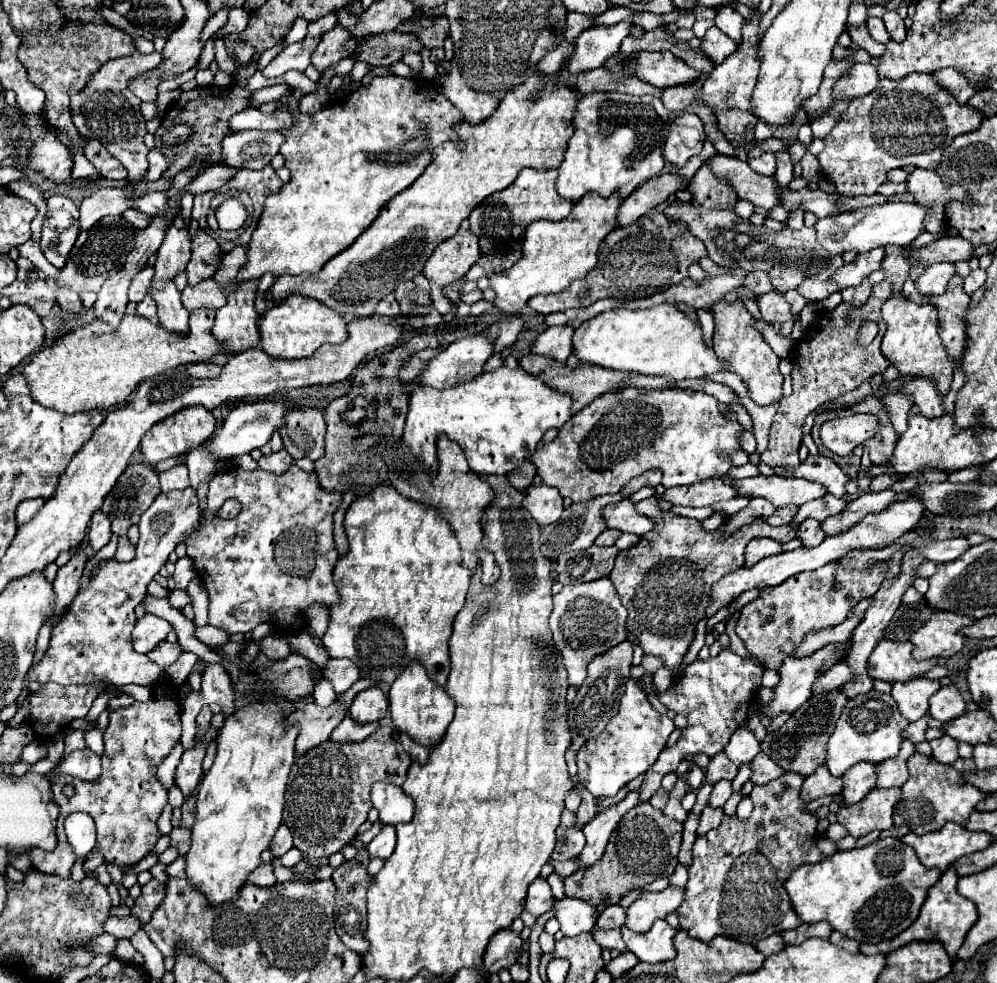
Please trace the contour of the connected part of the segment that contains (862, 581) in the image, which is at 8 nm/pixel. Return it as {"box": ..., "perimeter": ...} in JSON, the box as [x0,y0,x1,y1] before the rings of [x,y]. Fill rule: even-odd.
{"box":[736,561,888,669],"perimeter":[[[832,561],[820,569],[796,573],[776,587],[764,587],[758,599],[744,605],[736,633],[744,641],[748,653],[766,669],[780,669],[782,661],[800,647],[808,633],[842,623],[854,605],[872,597],[886,579],[886,569],[888,561],[870,563],[864,569],[852,569],[844,567],[840,561]]]}

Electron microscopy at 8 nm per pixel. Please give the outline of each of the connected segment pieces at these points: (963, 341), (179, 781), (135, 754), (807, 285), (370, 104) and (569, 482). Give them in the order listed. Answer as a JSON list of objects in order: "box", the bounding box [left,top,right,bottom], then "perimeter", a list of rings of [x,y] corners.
[{"box":[902,275,970,359],"perimeter":[[[954,275],[948,281],[948,289],[942,295],[920,295],[916,291],[916,283],[908,279],[904,283],[902,293],[916,303],[932,303],[938,309],[938,319],[940,319],[940,339],[952,359],[960,359],[966,351],[968,345],[968,335],[966,335],[966,313],[968,313],[968,303],[970,297],[962,289],[962,277]]]},{"box":[176,725,218,795],"perimeter":[[[208,725],[202,737],[194,739],[194,747],[184,751],[180,765],[176,767],[176,785],[184,791],[184,795],[192,795],[200,777],[202,777],[202,759],[206,755],[208,745],[218,737],[218,729]]]},{"box":[26,685,180,877],"perimeter":[[[160,685],[154,689],[154,699],[148,703],[134,703],[130,707],[122,707],[110,713],[110,723],[104,731],[104,753],[102,757],[102,775],[98,781],[80,781],[72,779],[70,785],[76,789],[72,797],[62,793],[64,785],[68,785],[68,777],[56,779],[52,783],[54,803],[60,807],[56,837],[58,845],[54,851],[32,849],[26,851],[32,865],[50,875],[70,877],[70,867],[76,861],[76,855],[64,833],[64,819],[74,811],[86,811],[92,815],[98,833],[98,849],[108,863],[128,865],[138,863],[146,857],[156,841],[160,839],[160,831],[156,819],[160,817],[168,793],[166,787],[156,777],[156,767],[170,753],[174,743],[180,739],[180,705],[176,701],[176,693],[168,685]]]},{"box":[798,277,840,303],"perimeter":[[[810,277],[810,279],[804,279],[804,281],[802,281],[802,285],[798,287],[798,291],[800,291],[800,295],[802,295],[806,301],[814,303],[814,301],[826,299],[830,293],[840,291],[840,289],[838,289],[838,285],[836,285],[832,279],[820,281],[820,279],[812,279],[812,277]]]},{"box":[240,77,464,279],"perimeter":[[[374,77],[370,85],[360,87],[346,99],[330,101],[316,115],[302,113],[294,95],[286,95],[280,99],[276,113],[282,111],[296,119],[290,129],[280,129],[286,139],[280,153],[286,159],[292,179],[280,189],[280,193],[266,199],[264,213],[248,243],[248,265],[240,271],[240,279],[260,279],[268,271],[276,277],[318,273],[328,259],[356,241],[356,237],[376,219],[378,211],[396,193],[410,187],[424,173],[432,163],[434,147],[446,141],[464,147],[454,129],[464,121],[462,111],[436,87],[414,91],[414,85],[406,85],[406,77]]]},{"box":[508,387,744,503],"perimeter":[[[626,387],[626,389],[620,389],[620,391],[614,391],[614,393],[604,393],[600,395],[598,399],[594,399],[592,405],[586,405],[582,411],[578,411],[560,431],[558,431],[558,437],[546,445],[542,445],[540,449],[534,451],[532,455],[532,461],[526,461],[524,465],[520,465],[518,469],[510,471],[508,473],[508,479],[512,483],[512,487],[524,491],[534,475],[536,475],[536,469],[538,469],[538,475],[542,477],[542,481],[548,485],[548,487],[556,487],[560,491],[562,497],[570,497],[574,503],[576,501],[588,501],[592,497],[598,497],[598,495],[604,495],[604,493],[618,493],[632,477],[638,477],[642,475],[644,471],[648,469],[660,469],[662,471],[662,485],[668,489],[668,487],[674,487],[674,485],[690,485],[690,483],[698,483],[698,481],[704,481],[704,479],[716,479],[716,477],[724,477],[728,473],[728,469],[732,467],[732,459],[730,455],[734,451],[740,449],[740,437],[744,433],[744,427],[738,423],[738,421],[732,421],[728,417],[724,417],[720,411],[718,411],[718,401],[710,395],[704,395],[700,391],[692,391],[692,389],[638,389],[638,387]]]}]

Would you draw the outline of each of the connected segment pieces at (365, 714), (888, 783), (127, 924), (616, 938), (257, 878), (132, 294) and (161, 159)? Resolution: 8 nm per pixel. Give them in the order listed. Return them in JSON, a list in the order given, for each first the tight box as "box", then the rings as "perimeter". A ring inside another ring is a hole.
[{"box":[350,687,388,723],"perimeter":[[[378,687],[360,691],[350,707],[350,717],[356,719],[358,723],[380,721],[386,717],[386,713],[388,713],[388,697]]]},{"box":[876,739,916,787],"perimeter":[[[904,739],[902,749],[896,757],[886,759],[884,763],[878,763],[878,781],[876,787],[900,787],[904,781],[908,781],[908,759],[914,755],[916,745],[910,739]]]},{"box":[106,915,142,939],"perimeter":[[[133,915],[124,917],[110,916],[106,923],[106,933],[118,939],[130,939],[142,927],[140,921]]]},{"box":[594,927,626,951],"perimeter":[[[594,927],[594,939],[598,941],[598,945],[602,947],[610,947],[610,949],[618,949],[618,951],[626,951],[626,943],[620,935],[618,929],[612,929],[612,931],[600,931],[598,927]]]},{"box":[248,865,276,887],"perimeter":[[[258,865],[250,875],[248,875],[248,883],[252,885],[260,885],[260,887],[270,887],[276,883],[276,877],[274,877],[274,869],[272,865]]]},{"box":[128,267,154,303],"perimeter":[[[146,267],[146,269],[142,269],[142,271],[130,281],[128,299],[130,299],[132,303],[138,303],[138,301],[142,301],[142,299],[146,297],[148,287],[150,287],[150,283],[152,283],[152,277],[154,277],[152,267]]]},{"box":[144,147,170,181],"perimeter":[[[158,147],[152,149],[152,159],[150,159],[150,169],[148,169],[148,175],[144,177],[146,181],[156,181],[162,177],[162,173],[168,169],[170,165],[170,159],[164,151],[160,151]]]}]

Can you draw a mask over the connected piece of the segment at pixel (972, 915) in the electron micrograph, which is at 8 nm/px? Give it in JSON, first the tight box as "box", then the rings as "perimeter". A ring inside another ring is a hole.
{"box":[860,865,978,959],"perimeter":[[[952,865],[952,867],[940,877],[940,881],[928,891],[928,897],[926,897],[926,901],[924,901],[924,905],[922,905],[922,909],[920,909],[918,919],[916,919],[906,931],[902,931],[900,935],[896,935],[896,937],[892,937],[892,939],[880,941],[880,943],[872,943],[872,945],[864,943],[864,945],[860,947],[860,953],[864,953],[864,955],[892,953],[894,949],[898,949],[898,947],[902,947],[902,945],[908,945],[908,943],[912,943],[912,941],[940,941],[940,943],[944,943],[948,955],[954,959],[954,957],[956,957],[956,951],[958,951],[960,945],[964,943],[966,933],[968,933],[970,927],[978,921],[978,909],[976,909],[976,905],[974,905],[970,899],[966,899],[966,897],[962,897],[962,895],[958,893],[956,883],[958,883],[958,873],[956,873],[956,867]]]}

